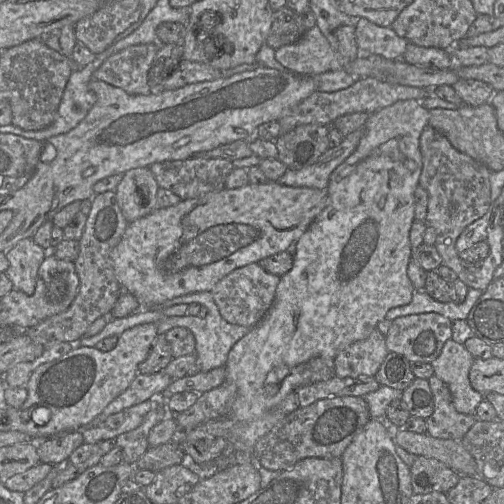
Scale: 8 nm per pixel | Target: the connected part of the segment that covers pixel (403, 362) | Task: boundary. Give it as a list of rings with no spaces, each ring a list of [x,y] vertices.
[[[389,351],[374,378],[380,385],[403,391],[416,377],[406,357]]]

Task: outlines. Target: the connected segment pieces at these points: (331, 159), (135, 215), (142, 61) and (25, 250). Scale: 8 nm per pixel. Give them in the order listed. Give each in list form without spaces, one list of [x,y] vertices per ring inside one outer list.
[[[363,127],[345,136],[338,146],[330,147],[313,165],[299,170],[288,168],[278,182],[290,187],[326,189],[332,172],[356,150],[362,137]]]
[[[149,167],[133,168],[122,175],[115,194],[118,205],[130,223],[158,208],[159,186]]]
[[[159,43],[130,46],[107,58],[94,72],[93,78],[123,89],[132,95],[149,95],[153,90],[149,85],[148,73],[159,49]]]
[[[32,238],[20,240],[5,253],[9,261],[6,274],[17,290],[27,295],[35,291],[38,270],[47,255],[47,251]]]

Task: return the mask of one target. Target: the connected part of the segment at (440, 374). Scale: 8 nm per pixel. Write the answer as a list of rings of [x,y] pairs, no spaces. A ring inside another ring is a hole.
[[[451,338],[431,363],[434,375],[448,386],[455,409],[463,414],[474,414],[485,398],[471,386],[469,380],[473,361],[474,357],[465,346]]]

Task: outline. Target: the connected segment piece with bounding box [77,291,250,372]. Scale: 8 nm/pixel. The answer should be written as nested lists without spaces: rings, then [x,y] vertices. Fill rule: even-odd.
[[[209,291],[202,292],[193,292],[185,294],[182,296],[175,297],[173,299],[167,300],[160,306],[149,307],[147,309],[141,309],[132,315],[129,315],[124,318],[111,318],[108,323],[98,334],[91,337],[84,337],[85,341],[81,341],[80,345],[93,346],[96,347],[96,344],[108,337],[119,336],[124,331],[133,328],[137,325],[145,323],[154,323],[157,327],[157,334],[165,335],[167,331],[174,327],[185,327],[192,332],[195,337],[196,349],[195,353],[197,356],[196,365],[199,366],[201,371],[209,371],[218,367],[225,367],[228,359],[228,354],[234,344],[244,337],[250,330],[250,328],[245,326],[240,326],[232,324],[224,320],[218,310],[214,298]],[[178,304],[200,304],[207,308],[207,314],[204,318],[199,316],[184,315],[184,316],[165,316],[162,312],[162,309]]]

